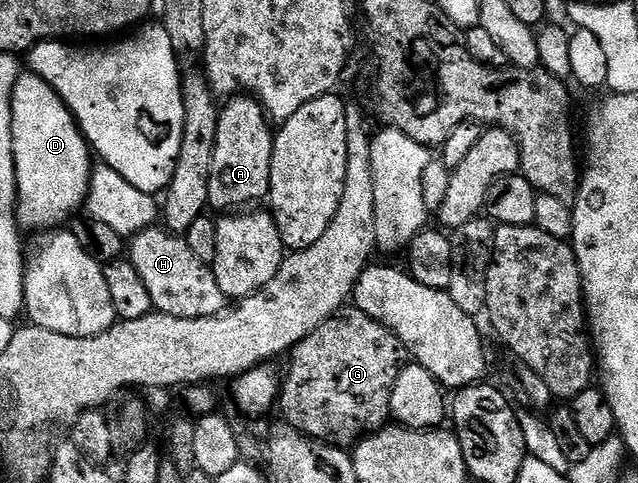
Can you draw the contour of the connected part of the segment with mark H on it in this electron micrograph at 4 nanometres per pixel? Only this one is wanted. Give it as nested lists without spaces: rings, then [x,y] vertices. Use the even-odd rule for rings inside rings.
[[[165,227],[135,233],[128,241],[128,259],[143,279],[157,312],[180,319],[200,319],[214,317],[227,308],[228,298],[220,291],[213,268],[189,250],[185,236],[171,233]]]

